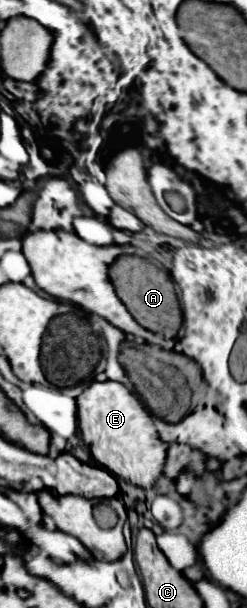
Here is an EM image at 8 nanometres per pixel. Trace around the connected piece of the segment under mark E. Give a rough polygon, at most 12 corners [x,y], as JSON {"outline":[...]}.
{"outline":[[118,381],[76,399],[92,457],[148,489],[168,445]]}

